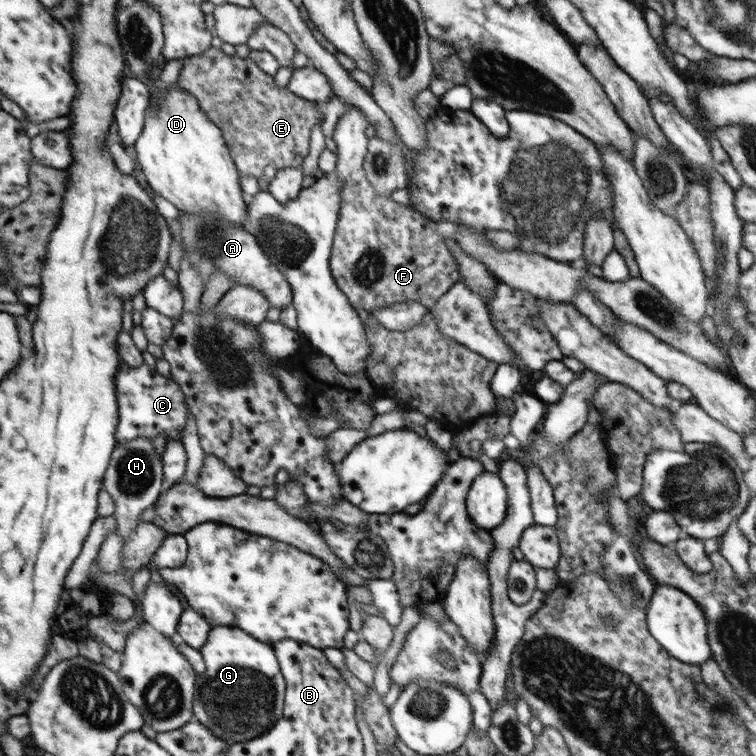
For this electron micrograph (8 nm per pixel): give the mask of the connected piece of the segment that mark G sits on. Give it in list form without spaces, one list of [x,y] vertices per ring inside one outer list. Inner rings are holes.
[[[218,625],[211,629],[212,644],[199,650],[206,670],[196,682],[196,718],[229,745],[258,738],[283,715],[285,680],[273,645],[256,640],[241,628]]]

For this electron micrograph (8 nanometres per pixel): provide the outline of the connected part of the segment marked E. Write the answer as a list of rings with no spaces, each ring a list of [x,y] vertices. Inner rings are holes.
[[[212,47],[202,55],[187,57],[182,61],[184,67],[180,71],[177,82],[196,97],[200,108],[222,129],[240,174],[258,179],[264,174],[266,166],[273,166],[276,170],[302,166],[303,158],[309,153],[311,130],[314,125],[320,125],[324,121],[326,103],[313,103],[296,96],[288,89],[279,88],[274,76],[260,70],[260,67],[250,58],[242,59],[236,55],[229,57],[222,49]],[[232,122],[242,124],[246,131],[230,132]]]

